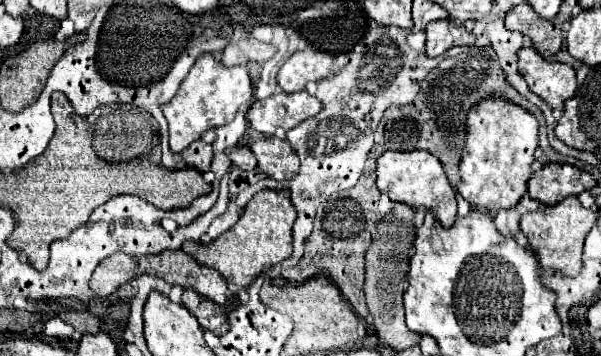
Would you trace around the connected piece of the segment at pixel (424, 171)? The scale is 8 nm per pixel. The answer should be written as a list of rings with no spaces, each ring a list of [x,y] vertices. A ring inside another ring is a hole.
[[[387,151],[377,161],[377,189],[381,193],[387,193],[391,201],[405,203],[413,209],[425,207],[435,215],[435,219],[449,229],[457,215],[457,201],[455,191],[439,163],[439,159],[427,151],[411,151],[411,153],[397,153]]]

